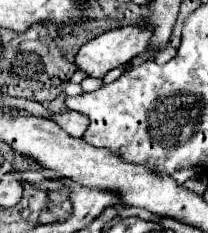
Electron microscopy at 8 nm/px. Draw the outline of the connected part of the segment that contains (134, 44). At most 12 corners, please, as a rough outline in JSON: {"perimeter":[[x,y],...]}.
{"perimeter":[[112,29],[84,43],[74,63],[102,79],[140,55],[148,31]]}

